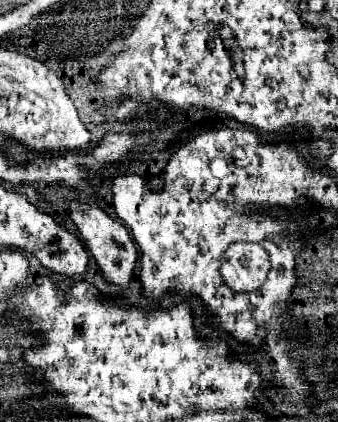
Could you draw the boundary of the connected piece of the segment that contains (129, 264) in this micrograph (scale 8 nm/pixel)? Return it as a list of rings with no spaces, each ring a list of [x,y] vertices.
[[[79,200],[69,204],[69,216],[75,222],[75,226],[79,228],[87,250],[97,260],[97,266],[99,266],[105,282],[115,284],[119,288],[129,288],[131,286],[131,278],[133,278],[133,268],[135,268],[135,262],[137,262],[139,254],[137,254],[135,242],[131,240],[129,232],[125,230],[125,226],[119,224],[117,220],[109,218],[99,206],[83,204]]]

